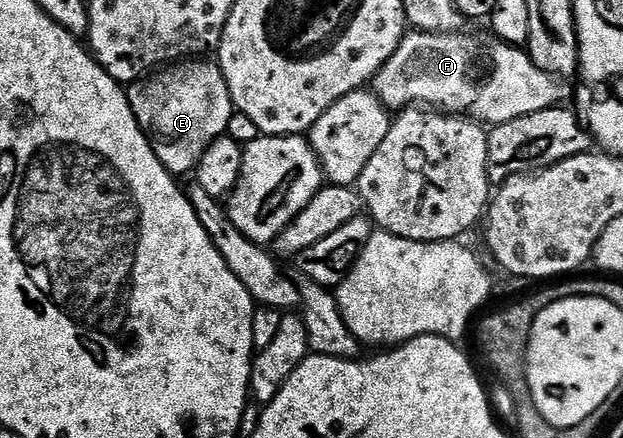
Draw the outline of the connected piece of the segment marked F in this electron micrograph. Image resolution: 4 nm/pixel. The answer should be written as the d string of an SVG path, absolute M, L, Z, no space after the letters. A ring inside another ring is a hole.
M408 30L397 53L376 73L373 94L395 113L426 105L453 115L468 115L484 125L541 113L564 102L566 82L537 69L524 48L467 34Z

